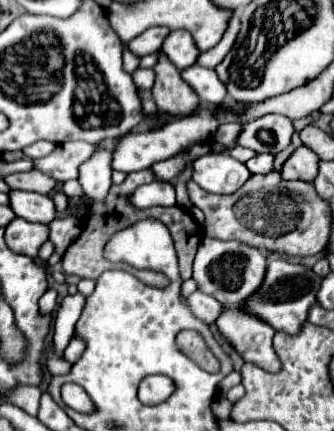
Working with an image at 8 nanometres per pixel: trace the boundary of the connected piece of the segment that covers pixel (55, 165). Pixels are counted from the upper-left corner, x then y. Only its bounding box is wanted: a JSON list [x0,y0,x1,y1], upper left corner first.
[34,141,94,183]

